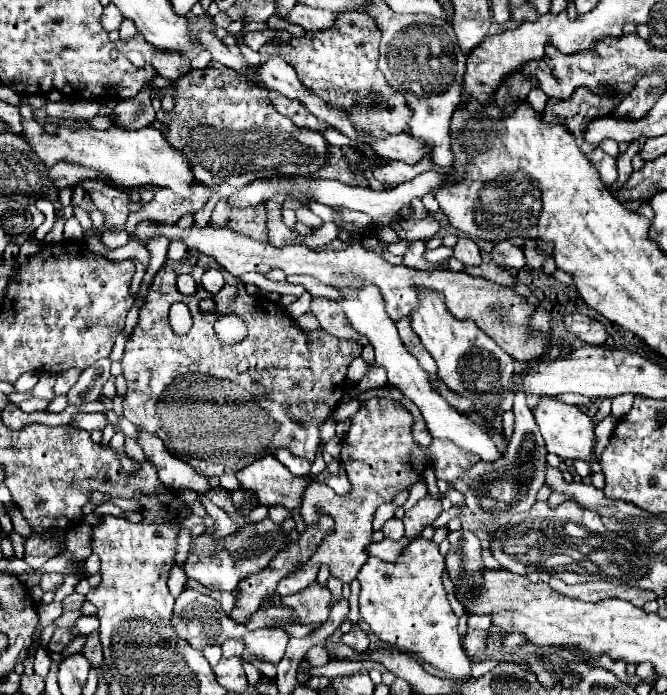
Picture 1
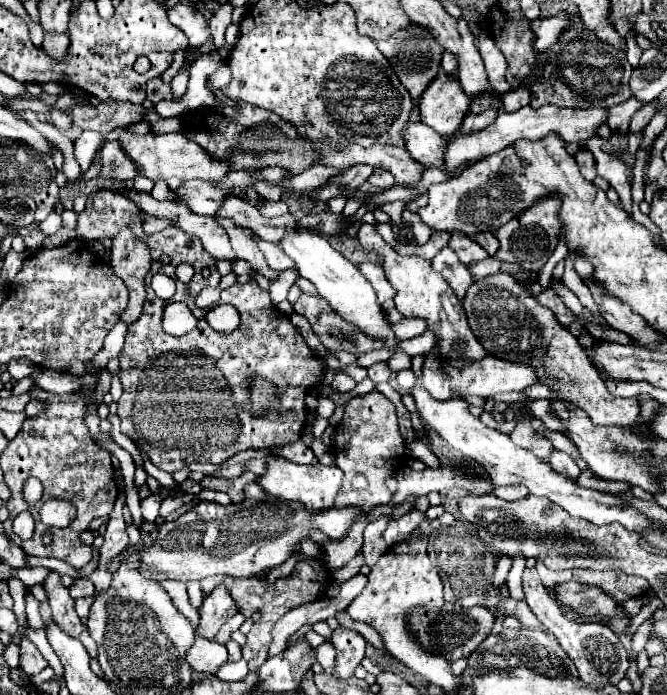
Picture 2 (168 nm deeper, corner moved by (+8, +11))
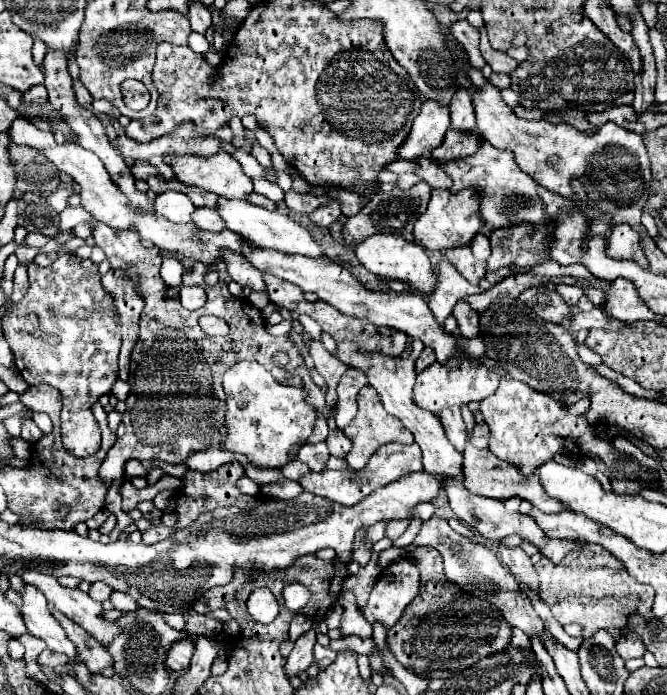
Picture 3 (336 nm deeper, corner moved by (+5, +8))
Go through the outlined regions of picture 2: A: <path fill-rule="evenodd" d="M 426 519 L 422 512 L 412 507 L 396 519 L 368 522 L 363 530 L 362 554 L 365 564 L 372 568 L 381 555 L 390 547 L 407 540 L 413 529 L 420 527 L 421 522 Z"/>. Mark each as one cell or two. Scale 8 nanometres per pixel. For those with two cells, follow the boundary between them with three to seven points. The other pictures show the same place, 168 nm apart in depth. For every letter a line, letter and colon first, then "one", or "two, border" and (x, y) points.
A: two, border (388, 520), (381, 537), (389, 547)

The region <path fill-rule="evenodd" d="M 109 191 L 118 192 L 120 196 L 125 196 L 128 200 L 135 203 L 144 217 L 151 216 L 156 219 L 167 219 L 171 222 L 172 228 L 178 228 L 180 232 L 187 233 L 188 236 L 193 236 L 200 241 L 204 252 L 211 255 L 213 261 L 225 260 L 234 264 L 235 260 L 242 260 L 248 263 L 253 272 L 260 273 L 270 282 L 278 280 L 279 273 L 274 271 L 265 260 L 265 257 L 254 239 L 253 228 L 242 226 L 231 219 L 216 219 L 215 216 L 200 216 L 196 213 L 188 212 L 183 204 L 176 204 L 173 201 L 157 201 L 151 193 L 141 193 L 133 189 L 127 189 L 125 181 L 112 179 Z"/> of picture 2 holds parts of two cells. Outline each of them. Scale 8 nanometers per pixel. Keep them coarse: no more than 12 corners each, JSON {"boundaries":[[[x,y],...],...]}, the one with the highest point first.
{"boundaries":[[[112,180],[109,191],[133,201],[144,217],[167,219],[195,237],[213,261],[238,260],[215,216],[188,212],[183,204]],[[218,219],[238,259],[270,282],[280,274],[257,247],[253,228]]]}

